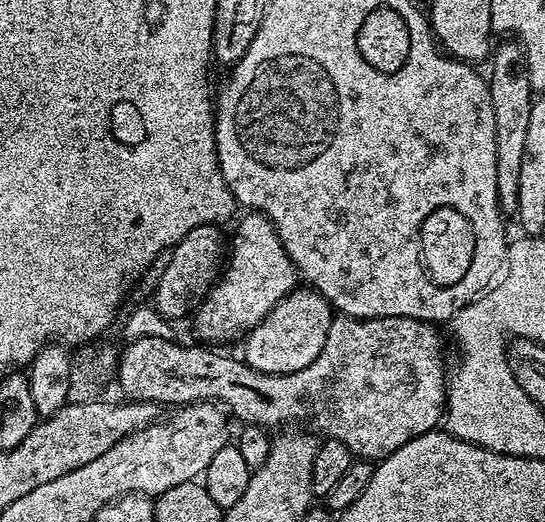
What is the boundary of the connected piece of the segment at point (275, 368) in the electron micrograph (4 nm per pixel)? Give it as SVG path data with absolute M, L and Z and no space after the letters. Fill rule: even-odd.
M300 286L292 290L288 296L274 306L274 308L263 318L263 320L253 329L249 331L245 337L243 361L256 371L263 374L293 374L301 371L300 354L304 354L304 334L300 334L300 330L304 330L304 326L296 326L296 322L308 322L308 314L304 314L304 310L312 310L312 314L316 314L316 318L312 318L312 322L320 322L320 326L324 326L324 310L332 307L325 298L315 291L312 298L308 298L309 287ZM284 358L296 358L296 362L284 362Z

